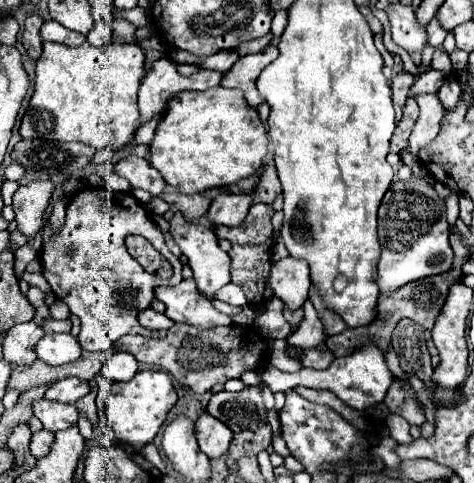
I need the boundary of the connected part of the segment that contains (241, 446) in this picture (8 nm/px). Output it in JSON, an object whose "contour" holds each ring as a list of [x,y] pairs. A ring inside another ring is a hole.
{"contour":[[[257,386],[245,388],[243,392],[217,392],[211,396],[207,412],[233,430],[233,442],[227,454],[227,466],[239,460],[241,456],[257,456],[271,444],[271,426],[267,420],[267,410],[261,400],[261,390]]]}

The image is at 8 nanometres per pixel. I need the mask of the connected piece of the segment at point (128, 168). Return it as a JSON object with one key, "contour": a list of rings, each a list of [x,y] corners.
{"contour":[[[127,156],[123,160],[117,162],[115,166],[117,174],[123,176],[125,180],[129,180],[129,184],[133,188],[141,188],[141,190],[147,190],[151,192],[153,196],[159,196],[163,194],[165,190],[165,180],[161,178],[161,174],[157,170],[153,170],[153,166],[149,164],[149,160],[145,158],[139,158],[139,156]]]}

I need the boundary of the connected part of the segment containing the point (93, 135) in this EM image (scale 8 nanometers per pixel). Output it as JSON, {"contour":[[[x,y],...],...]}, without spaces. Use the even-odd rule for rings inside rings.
{"contour":[[[43,42],[43,52],[35,66],[35,88],[29,100],[31,110],[25,112],[19,126],[21,138],[85,142],[95,150],[103,150],[109,146],[123,148],[125,144],[131,142],[139,124],[137,92],[143,74],[143,64],[145,64],[145,56],[141,46],[137,44],[107,44],[95,48],[85,42],[77,48],[69,48],[55,42]]]}

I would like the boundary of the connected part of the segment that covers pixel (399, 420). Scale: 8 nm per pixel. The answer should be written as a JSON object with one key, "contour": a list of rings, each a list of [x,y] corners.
{"contour":[[[392,414],[392,423],[386,423],[389,428],[390,436],[396,440],[398,444],[411,444],[413,437],[410,434],[409,423],[400,415]]]}

